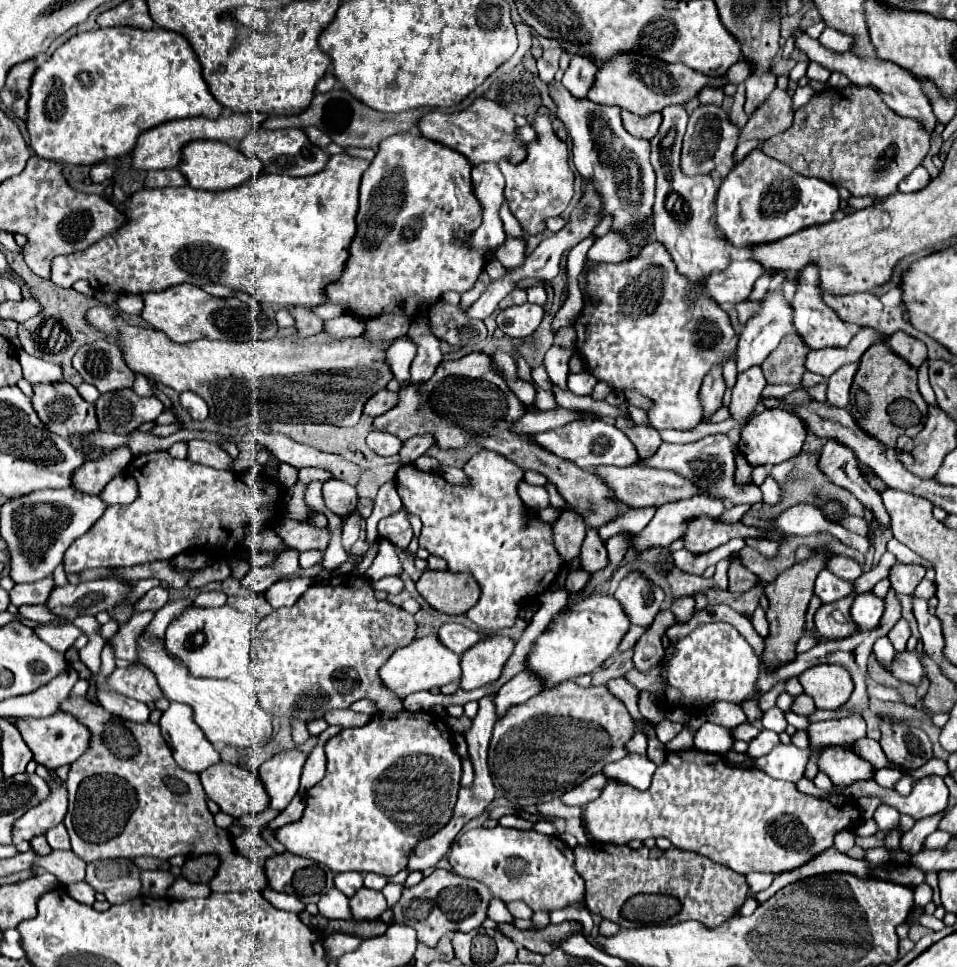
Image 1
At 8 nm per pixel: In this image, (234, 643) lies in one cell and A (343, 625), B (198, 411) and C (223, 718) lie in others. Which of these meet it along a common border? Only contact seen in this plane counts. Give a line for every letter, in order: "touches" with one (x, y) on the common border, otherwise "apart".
A: touches (248, 656)
B: apart
C: touches (181, 662)

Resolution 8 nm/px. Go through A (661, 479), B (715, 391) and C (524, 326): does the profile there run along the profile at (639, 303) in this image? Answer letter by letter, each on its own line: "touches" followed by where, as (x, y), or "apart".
A: apart
B: touches (701, 386)
C: apart

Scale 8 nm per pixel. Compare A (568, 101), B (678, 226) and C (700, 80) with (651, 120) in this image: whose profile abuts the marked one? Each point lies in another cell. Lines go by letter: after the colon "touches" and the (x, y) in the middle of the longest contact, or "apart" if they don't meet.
A: touches (628, 131)
B: touches (658, 127)
C: touches (639, 114)

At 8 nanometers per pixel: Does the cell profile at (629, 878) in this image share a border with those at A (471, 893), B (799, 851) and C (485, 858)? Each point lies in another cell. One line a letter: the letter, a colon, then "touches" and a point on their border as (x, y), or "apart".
A: apart
B: touches (709, 859)
C: touches (579, 875)

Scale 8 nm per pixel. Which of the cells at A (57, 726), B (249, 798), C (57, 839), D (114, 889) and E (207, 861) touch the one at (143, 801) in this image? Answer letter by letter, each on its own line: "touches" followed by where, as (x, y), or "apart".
A: touches (84, 726)
B: touches (202, 786)
C: touches (68, 834)
D: touches (108, 858)
E: touches (207, 854)

